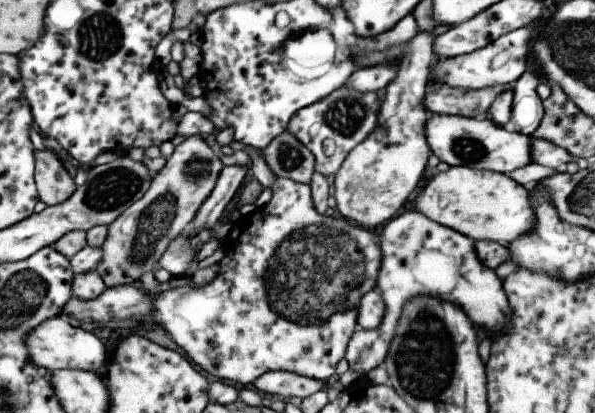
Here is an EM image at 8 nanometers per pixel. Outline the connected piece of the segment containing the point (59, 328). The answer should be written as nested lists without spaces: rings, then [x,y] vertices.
[[[55,316],[41,322],[31,334],[27,334],[25,346],[29,356],[33,358],[36,366],[46,370],[73,369],[103,373],[109,364],[111,354],[107,354],[107,347],[92,332],[86,332],[80,327],[73,327],[64,316]]]

